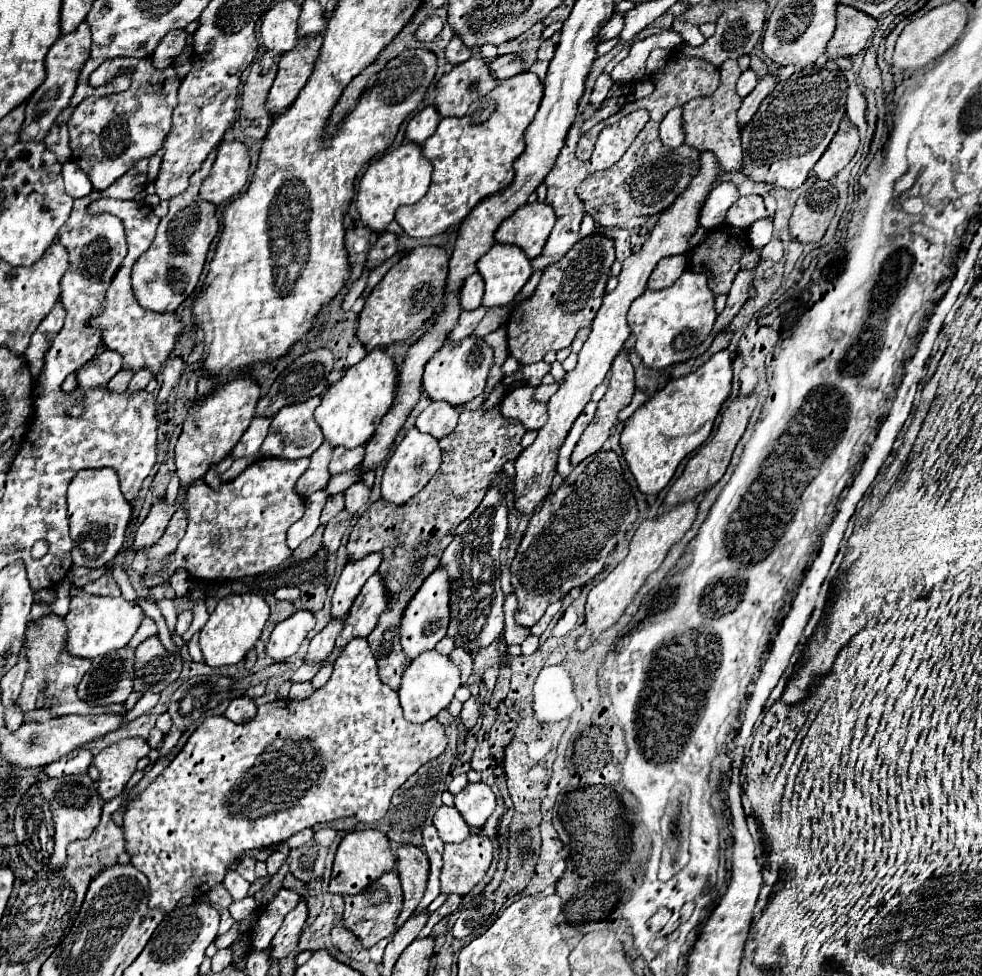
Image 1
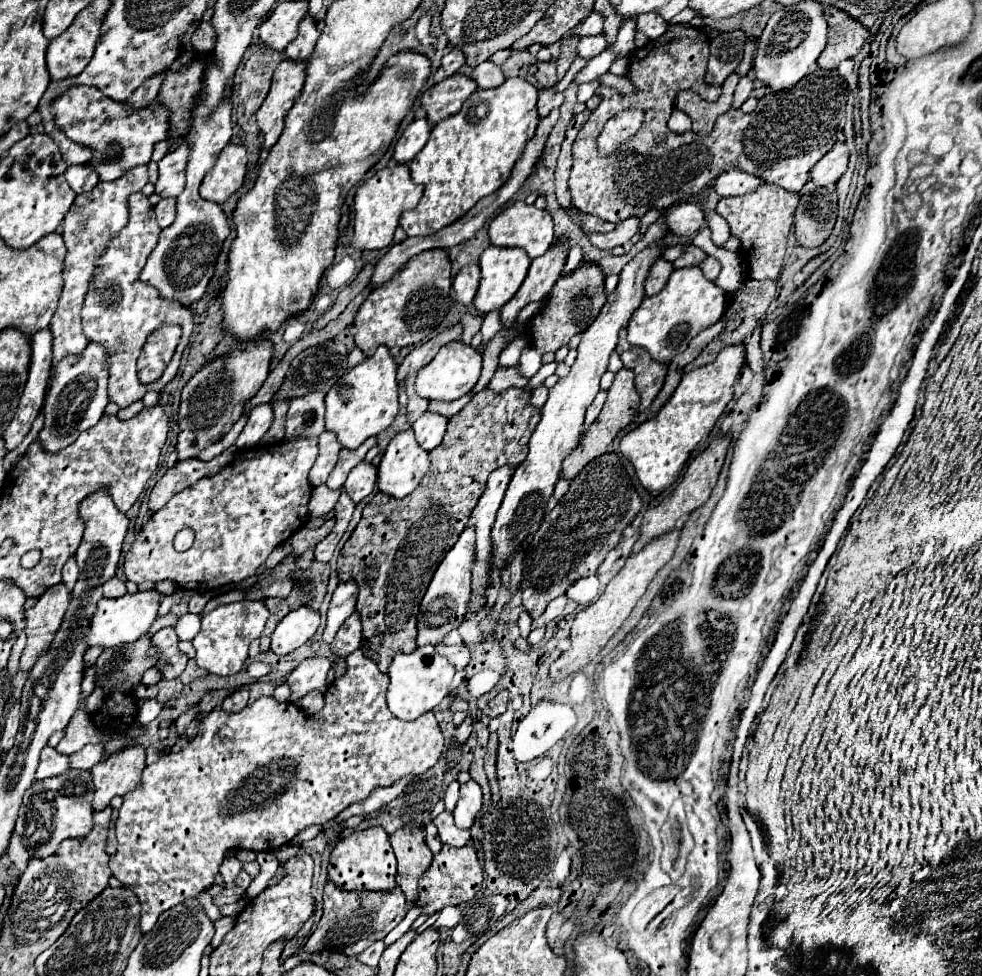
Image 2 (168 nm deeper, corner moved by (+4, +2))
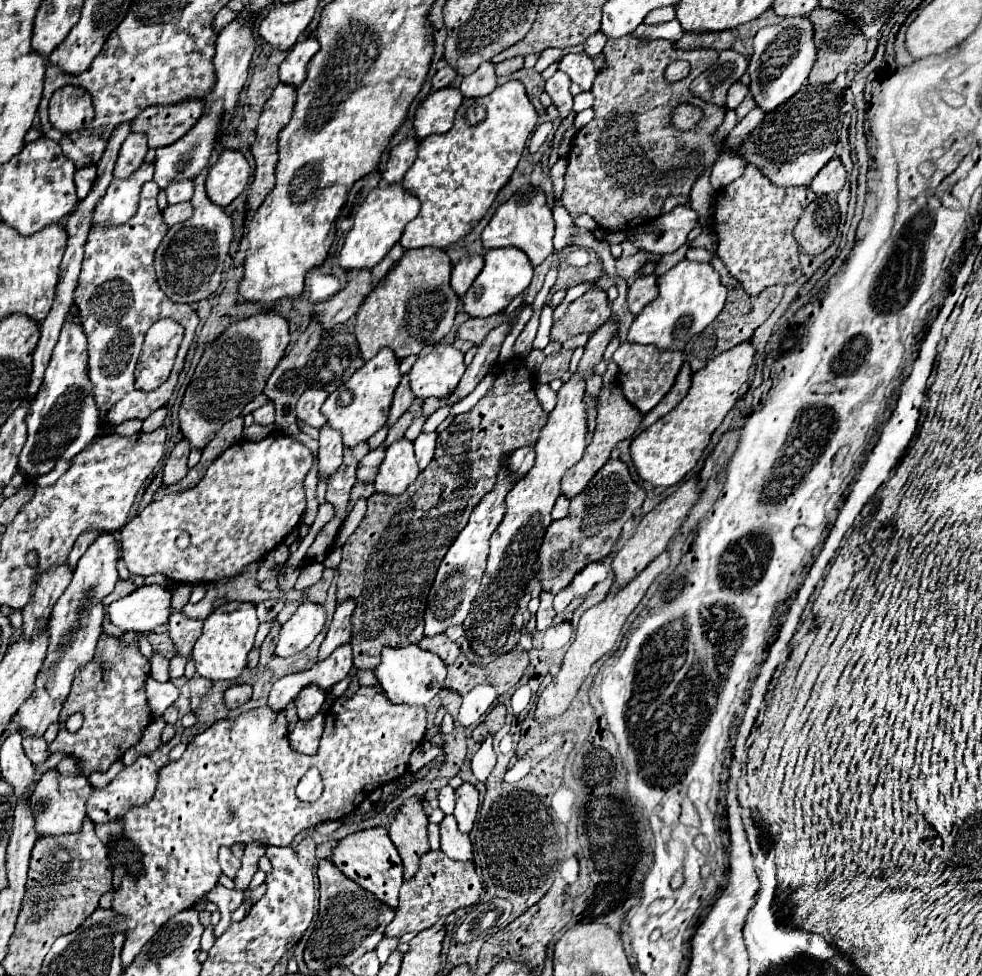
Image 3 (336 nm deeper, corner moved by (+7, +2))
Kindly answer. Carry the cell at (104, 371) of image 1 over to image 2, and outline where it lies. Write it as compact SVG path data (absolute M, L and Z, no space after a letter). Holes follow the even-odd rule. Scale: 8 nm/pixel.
M89 342L81 356L69 356L59 362L59 372L55 372L55 380L45 398L45 426L39 432L39 440L43 440L43 448L49 452L57 452L71 444L79 432L95 426L103 416L103 410L109 402L107 398L107 352L103 346Z

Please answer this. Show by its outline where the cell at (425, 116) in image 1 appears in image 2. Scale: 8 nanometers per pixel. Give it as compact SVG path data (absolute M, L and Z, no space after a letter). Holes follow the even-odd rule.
M419 118L413 120L405 132L399 136L397 144L395 144L395 154L393 158L397 162L411 162L415 158L415 154L425 146L425 142L429 140L431 134L431 124L427 118Z

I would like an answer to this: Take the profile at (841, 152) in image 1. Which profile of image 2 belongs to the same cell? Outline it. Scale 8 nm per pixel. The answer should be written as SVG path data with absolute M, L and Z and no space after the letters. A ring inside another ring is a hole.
M837 142L831 148L831 152L827 152L827 156L819 160L819 164L815 164L815 168L811 170L811 180L817 186L835 184L847 170L847 162L849 162L849 148L845 142Z

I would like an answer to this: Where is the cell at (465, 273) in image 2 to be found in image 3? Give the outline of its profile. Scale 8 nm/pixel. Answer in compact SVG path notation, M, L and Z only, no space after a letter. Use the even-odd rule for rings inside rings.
M464 254L460 262L454 266L450 284L460 298L468 292L468 288L472 286L476 276L482 272L482 268L484 268L484 256L480 254Z

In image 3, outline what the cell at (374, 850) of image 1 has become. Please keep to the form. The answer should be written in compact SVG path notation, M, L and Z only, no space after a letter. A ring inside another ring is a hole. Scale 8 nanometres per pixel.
M378 826L378 828L368 828L368 830L346 836L334 848L332 860L348 878L352 878L352 880L356 878L356 884L360 884L368 892L376 894L390 908L394 908L394 910L398 908L398 890L404 880L404 876L402 876L404 870L402 870L400 854L398 854L396 846L392 844L392 840L388 838L386 828Z

